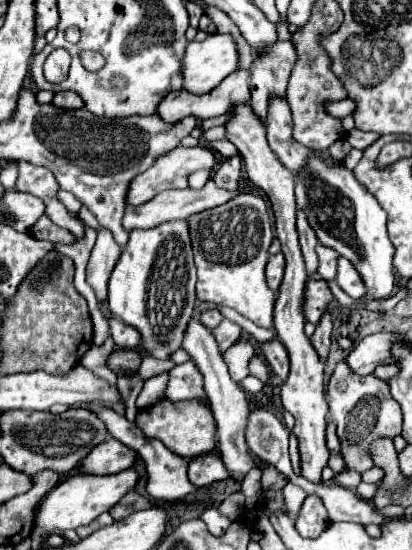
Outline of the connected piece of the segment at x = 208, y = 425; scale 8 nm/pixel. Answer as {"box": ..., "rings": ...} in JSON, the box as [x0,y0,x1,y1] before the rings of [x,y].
{"box":[136,399,216,459],"rings":[[[166,399],[158,401],[152,407],[140,409],[136,425],[148,439],[162,441],[170,451],[182,455],[184,459],[194,459],[202,453],[208,453],[216,447],[216,423],[212,411],[202,401],[186,401],[186,403],[170,403]]]}

